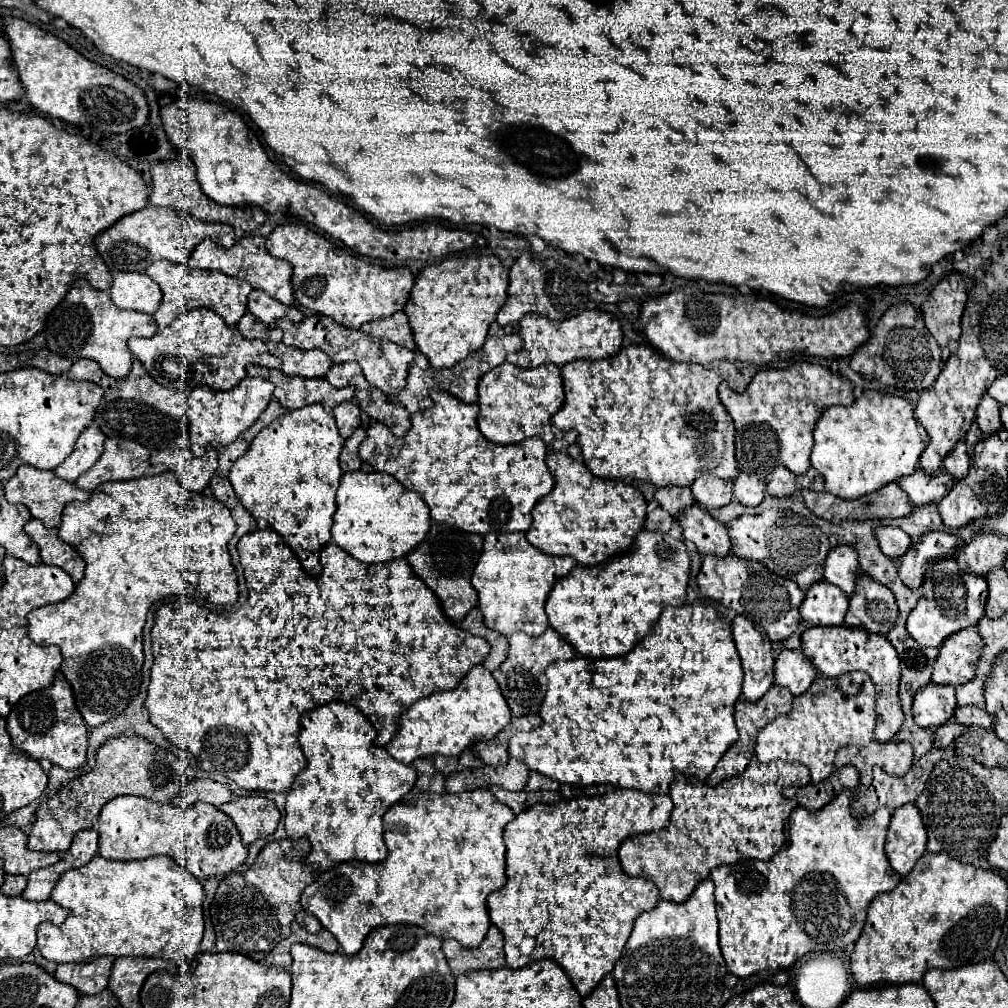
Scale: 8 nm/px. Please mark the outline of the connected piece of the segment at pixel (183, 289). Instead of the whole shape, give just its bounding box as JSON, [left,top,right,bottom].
[145,261,253,329]

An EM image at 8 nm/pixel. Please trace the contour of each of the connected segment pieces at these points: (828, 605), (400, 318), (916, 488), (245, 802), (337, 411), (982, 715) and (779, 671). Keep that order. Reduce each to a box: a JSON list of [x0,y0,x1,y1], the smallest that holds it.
[[799,581,849,625],[361,311,415,349],[899,469,951,505],[219,795,281,845],[333,401,361,439],[953,705,993,729],[775,649,817,695]]

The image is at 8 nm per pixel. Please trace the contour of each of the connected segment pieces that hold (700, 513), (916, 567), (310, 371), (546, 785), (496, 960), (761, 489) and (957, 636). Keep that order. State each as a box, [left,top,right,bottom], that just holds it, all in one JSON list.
[[677,503,731,555],[895,531,965,589],[267,343,333,377],[525,773,559,791],[443,925,507,977],[733,471,767,507],[933,627,983,685]]

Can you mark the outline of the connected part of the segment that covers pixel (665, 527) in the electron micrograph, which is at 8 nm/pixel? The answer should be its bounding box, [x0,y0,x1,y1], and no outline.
[645,507,675,533]

